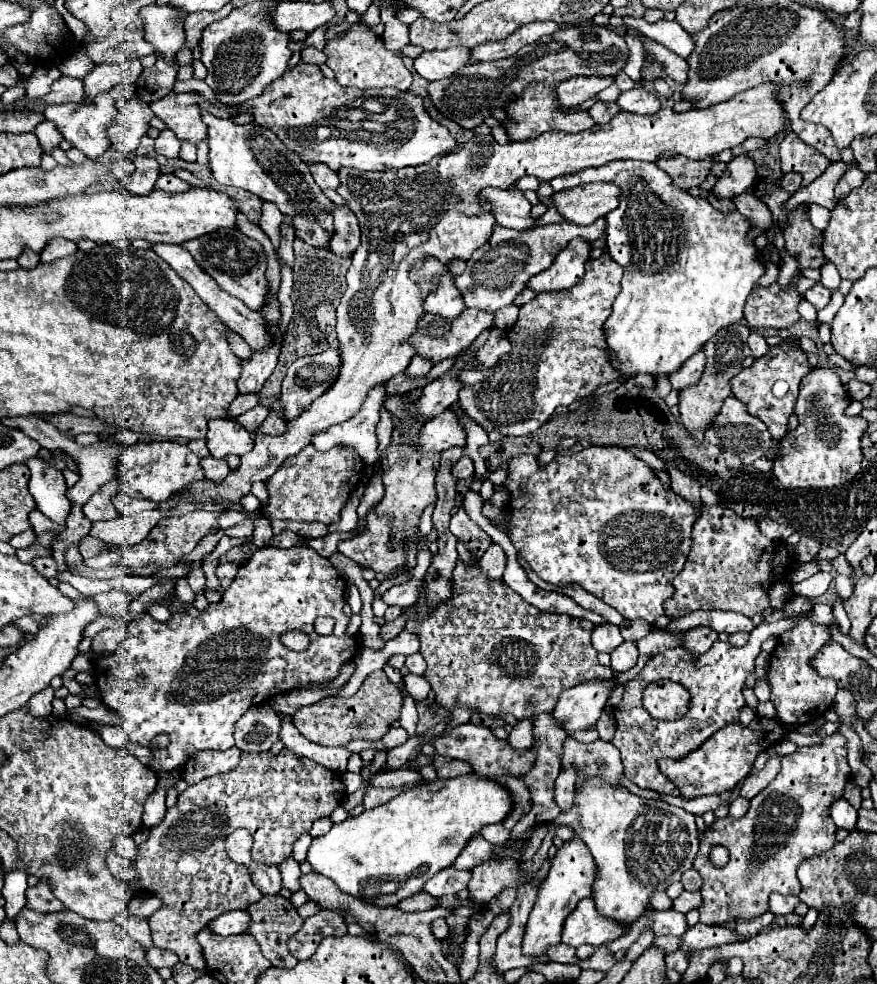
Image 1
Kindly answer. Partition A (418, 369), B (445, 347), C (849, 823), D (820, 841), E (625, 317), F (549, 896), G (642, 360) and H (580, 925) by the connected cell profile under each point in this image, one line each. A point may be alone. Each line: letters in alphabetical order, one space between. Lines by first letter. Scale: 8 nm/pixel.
A
B
C
D
E G
F
H

